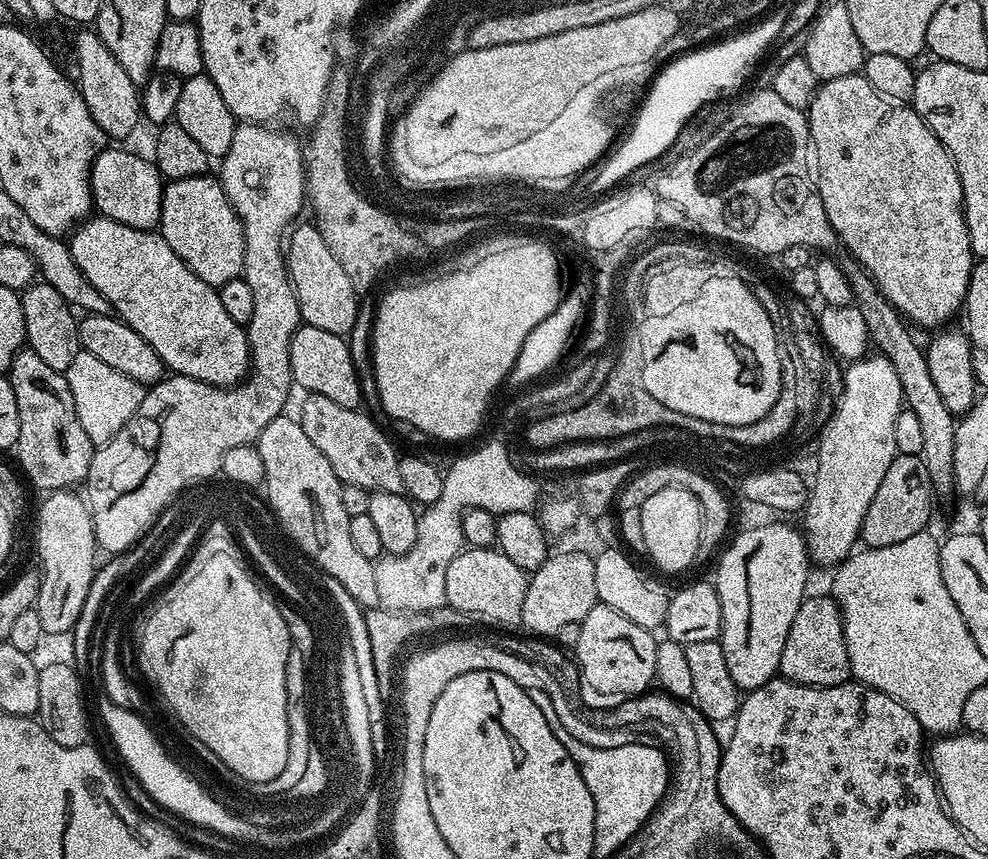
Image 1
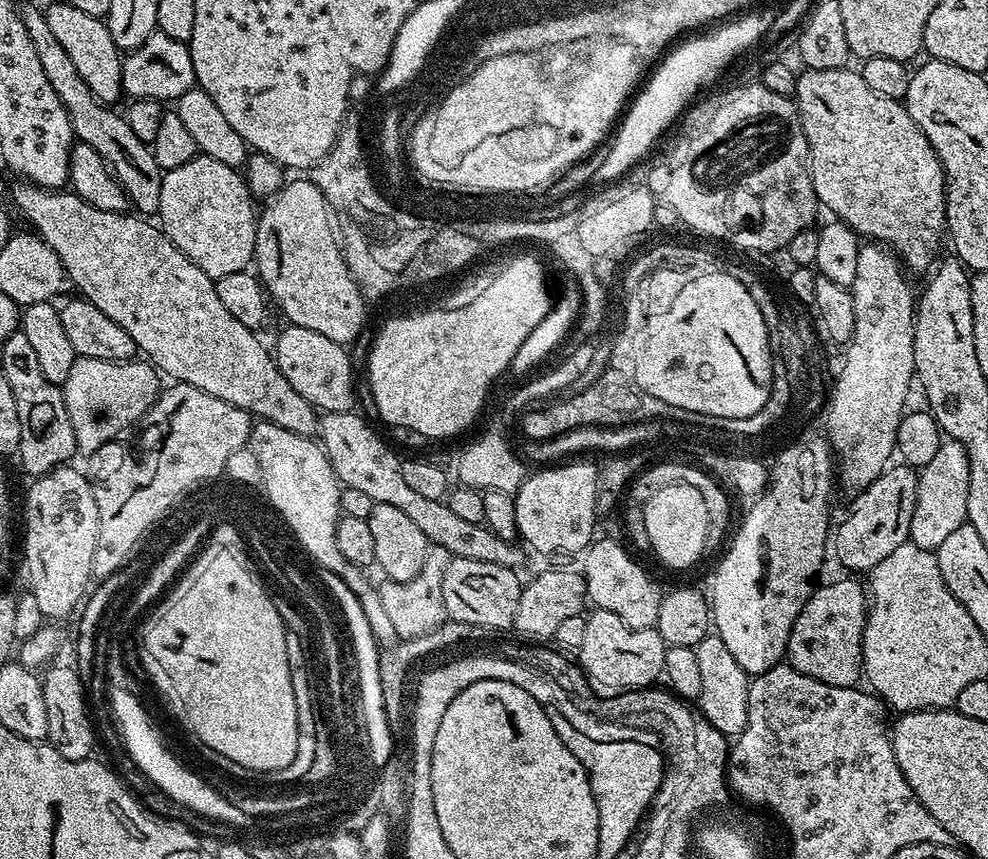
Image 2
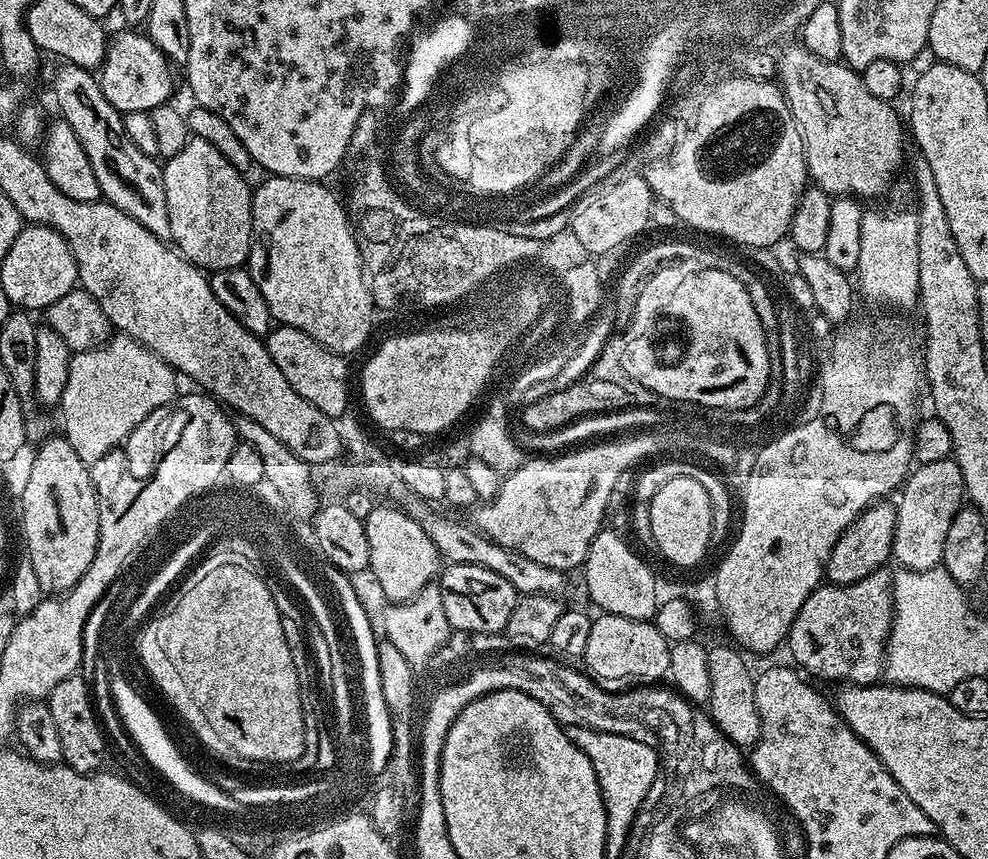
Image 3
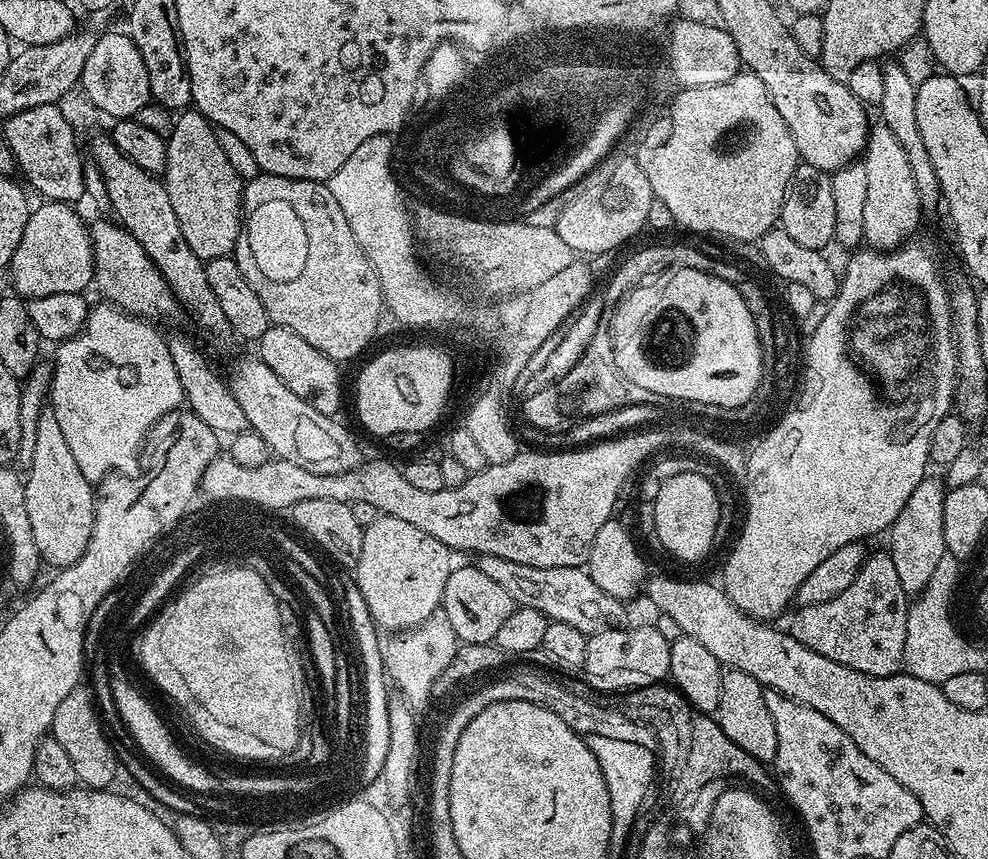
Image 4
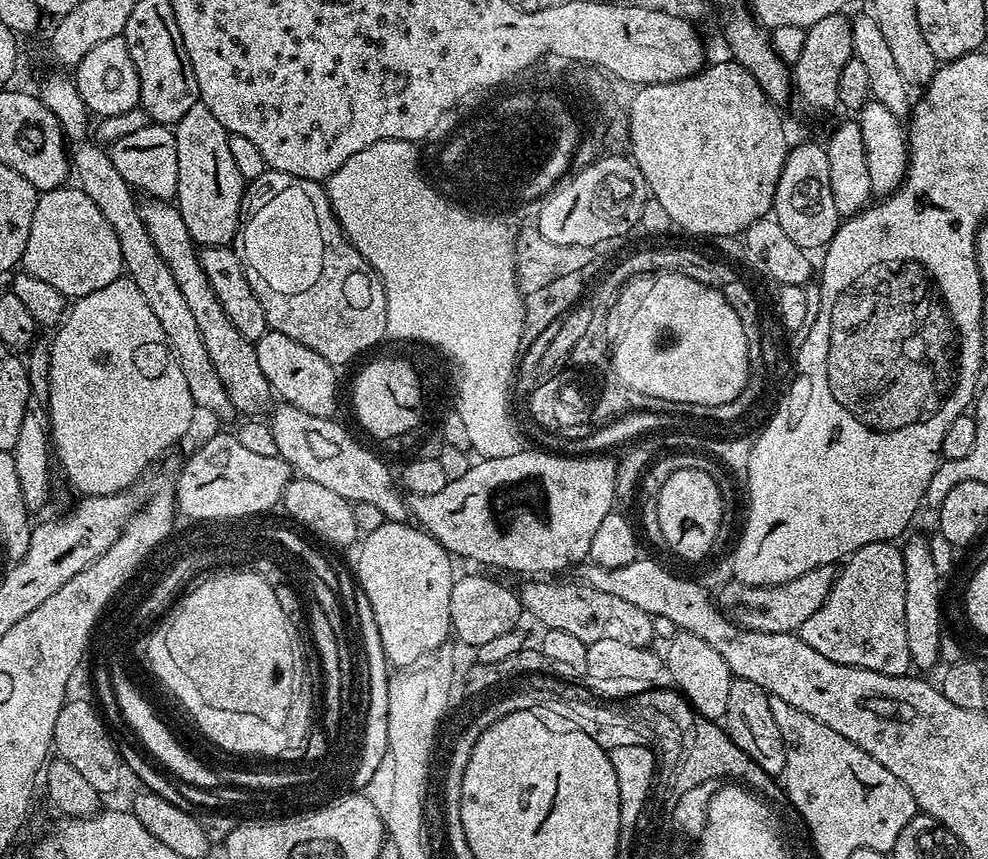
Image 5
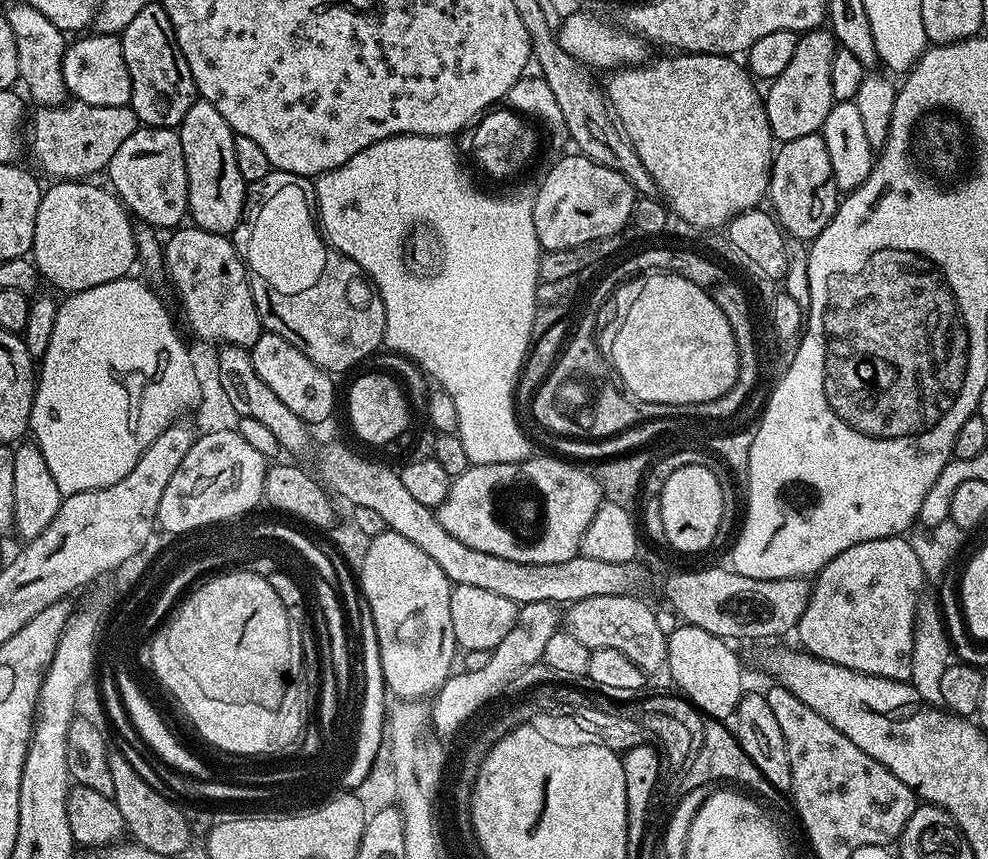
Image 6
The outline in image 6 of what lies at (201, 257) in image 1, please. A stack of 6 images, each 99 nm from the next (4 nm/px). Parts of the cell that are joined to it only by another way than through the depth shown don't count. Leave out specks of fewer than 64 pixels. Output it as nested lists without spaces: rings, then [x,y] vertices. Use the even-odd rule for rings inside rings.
[[[198,98],[186,110],[179,126],[182,158],[186,158],[188,179],[188,216],[195,227],[214,234],[228,236],[240,224],[240,215],[246,212],[246,182],[234,159],[234,142],[237,135],[218,114],[210,102]]]

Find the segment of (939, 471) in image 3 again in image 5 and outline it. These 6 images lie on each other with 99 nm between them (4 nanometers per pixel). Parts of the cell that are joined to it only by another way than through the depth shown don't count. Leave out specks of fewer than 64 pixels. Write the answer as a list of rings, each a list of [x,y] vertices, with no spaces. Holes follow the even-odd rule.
[[[912,537],[901,547],[903,566],[906,569],[905,615],[906,642],[909,643],[913,667],[920,672],[932,669],[942,656],[942,574],[934,566],[929,541]]]

